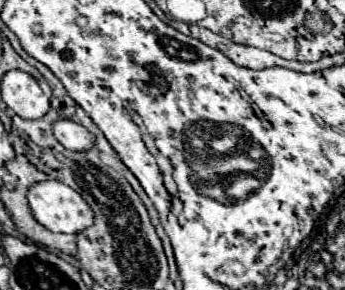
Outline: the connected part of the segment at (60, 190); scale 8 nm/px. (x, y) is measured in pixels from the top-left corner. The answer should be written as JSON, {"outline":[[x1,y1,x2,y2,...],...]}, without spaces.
{"outline":[[60,181,32,185,28,203,36,221,54,233,80,233,94,221,88,203]]}

